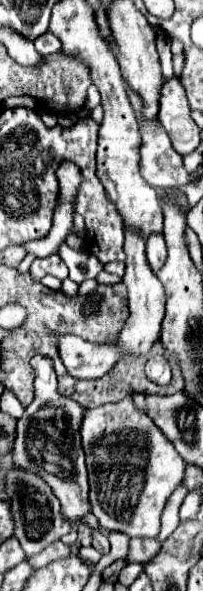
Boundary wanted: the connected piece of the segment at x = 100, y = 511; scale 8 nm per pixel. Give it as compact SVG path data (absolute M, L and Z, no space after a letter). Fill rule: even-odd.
M124 397L116 403L106 403L96 409L88 409L82 421L82 447L86 451L86 467L88 467L88 483L90 483L90 511L98 517L98 523L104 531L120 531L128 537L158 537L160 533L160 517L168 503L168 497L180 485L184 477L184 459L174 451L170 441L158 431L154 421L148 419L144 411L140 411L132 397ZM106 435L130 435L130 439L104 439Z

